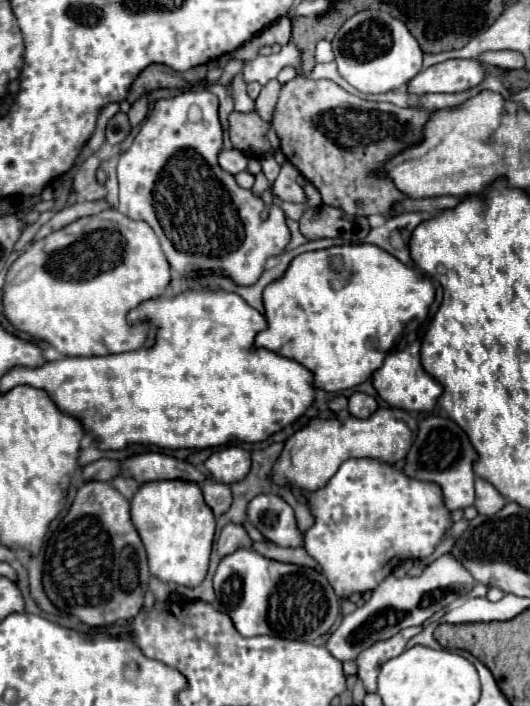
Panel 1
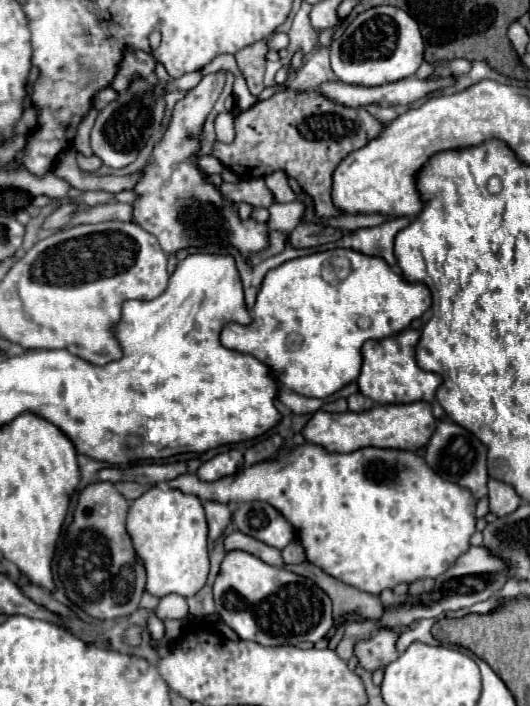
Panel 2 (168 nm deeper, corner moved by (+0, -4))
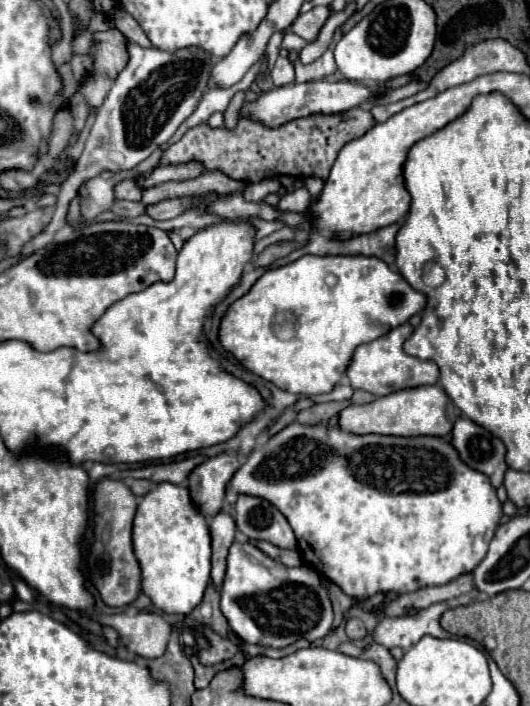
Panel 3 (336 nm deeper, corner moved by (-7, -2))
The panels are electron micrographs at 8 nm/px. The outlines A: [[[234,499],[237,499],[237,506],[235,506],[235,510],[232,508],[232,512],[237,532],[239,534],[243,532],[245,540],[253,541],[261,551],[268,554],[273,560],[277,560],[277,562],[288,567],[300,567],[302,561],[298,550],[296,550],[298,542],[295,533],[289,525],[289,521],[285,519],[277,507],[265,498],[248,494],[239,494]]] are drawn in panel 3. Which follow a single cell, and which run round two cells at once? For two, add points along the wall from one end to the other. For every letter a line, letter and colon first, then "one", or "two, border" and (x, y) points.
A: two, border (253, 542), (266, 540), (279, 547), (295, 549)

